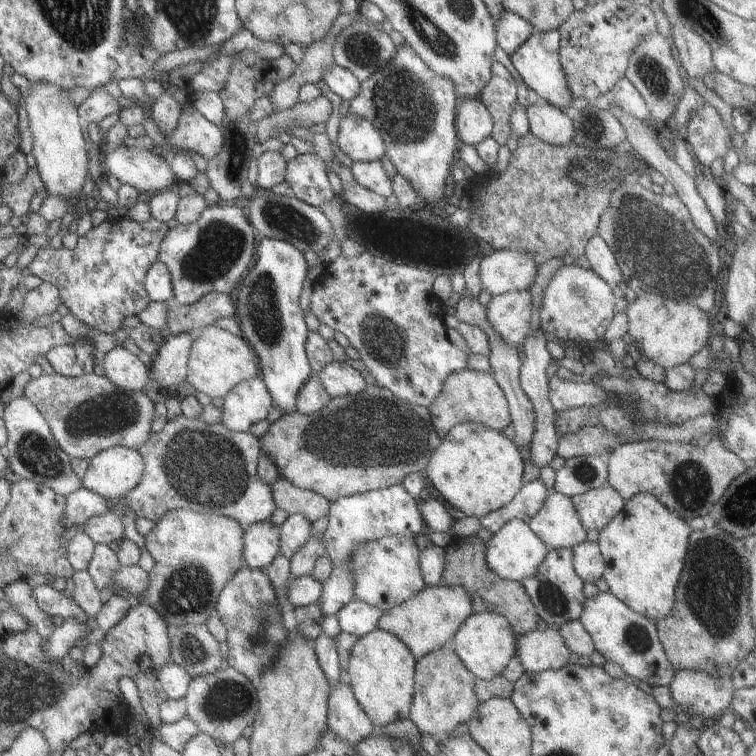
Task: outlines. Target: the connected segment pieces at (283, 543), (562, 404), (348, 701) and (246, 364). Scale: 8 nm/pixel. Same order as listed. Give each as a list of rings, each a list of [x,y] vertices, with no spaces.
[[[299,513],[287,515],[279,526],[279,552],[288,559],[299,550],[299,547],[309,538],[311,523]]]
[[[556,375],[548,379],[548,399],[555,413],[583,405],[600,405],[604,401],[602,390],[591,380],[571,382]]]
[[[345,677],[328,691],[326,729],[345,739],[350,745],[370,735],[374,724],[352,695]]]
[[[213,324],[197,330],[188,352],[186,376],[184,377],[196,392],[212,398],[223,398],[237,383],[259,376],[258,360],[248,342]]]

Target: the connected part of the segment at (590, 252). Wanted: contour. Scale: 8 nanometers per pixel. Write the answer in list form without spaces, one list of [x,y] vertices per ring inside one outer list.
[[[595,234],[589,238],[584,246],[583,256],[589,262],[590,269],[610,287],[622,286],[622,274],[616,256],[601,236]]]

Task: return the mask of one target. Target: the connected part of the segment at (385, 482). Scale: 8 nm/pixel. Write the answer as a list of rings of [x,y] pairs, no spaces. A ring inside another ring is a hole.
[[[373,381],[365,384],[360,394],[331,397],[316,413],[304,415],[296,409],[283,413],[257,438],[260,453],[267,453],[277,465],[278,474],[293,486],[316,492],[329,502],[387,488],[409,473],[422,474],[429,455],[442,439],[430,423],[428,408],[404,401]]]

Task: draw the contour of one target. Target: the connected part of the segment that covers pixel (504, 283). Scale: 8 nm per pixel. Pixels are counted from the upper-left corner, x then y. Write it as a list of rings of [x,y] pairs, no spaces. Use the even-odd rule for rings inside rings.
[[[487,251],[479,264],[480,288],[488,290],[491,297],[505,291],[529,289],[538,265],[531,255],[521,251]]]

